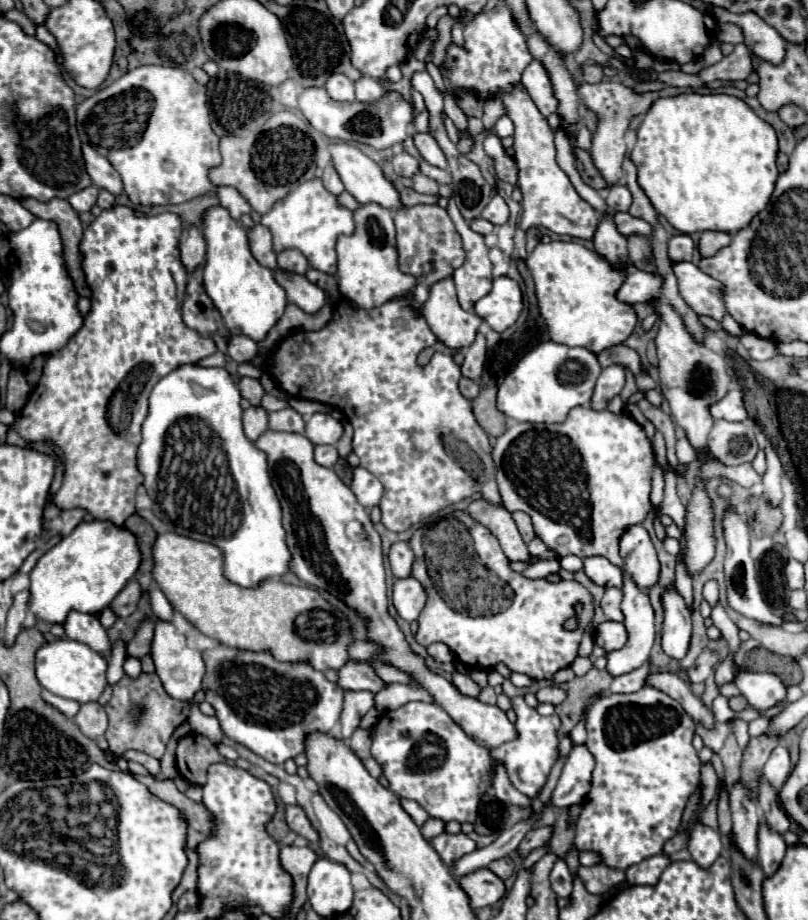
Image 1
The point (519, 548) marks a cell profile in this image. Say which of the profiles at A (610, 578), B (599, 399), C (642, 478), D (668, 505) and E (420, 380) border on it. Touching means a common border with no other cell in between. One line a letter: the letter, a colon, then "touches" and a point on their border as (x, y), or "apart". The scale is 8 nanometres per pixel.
A: apart
B: apart
C: touches (507, 509)
D: apart
E: touches (490, 502)

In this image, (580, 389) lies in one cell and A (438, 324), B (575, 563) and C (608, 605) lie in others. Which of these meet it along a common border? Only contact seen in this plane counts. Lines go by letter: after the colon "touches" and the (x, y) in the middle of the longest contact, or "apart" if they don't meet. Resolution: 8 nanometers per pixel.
A: apart
B: apart
C: apart

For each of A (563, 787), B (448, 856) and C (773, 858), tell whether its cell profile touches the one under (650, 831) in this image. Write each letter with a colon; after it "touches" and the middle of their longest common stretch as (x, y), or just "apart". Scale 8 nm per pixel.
A: touches (592, 771)
B: apart
C: apart

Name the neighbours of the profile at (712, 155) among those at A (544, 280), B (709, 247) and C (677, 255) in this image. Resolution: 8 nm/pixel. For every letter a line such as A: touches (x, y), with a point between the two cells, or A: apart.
A: apart
B: touches (716, 231)
C: touches (683, 233)

